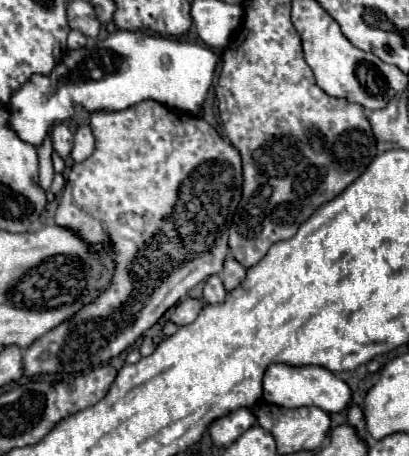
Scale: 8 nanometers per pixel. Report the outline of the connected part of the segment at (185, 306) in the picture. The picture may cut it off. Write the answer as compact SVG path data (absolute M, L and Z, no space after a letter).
M184 298L180 300L172 312L170 312L170 320L178 326L184 326L184 324L192 324L196 320L196 316L200 314L202 310L202 302L196 300L196 298Z

